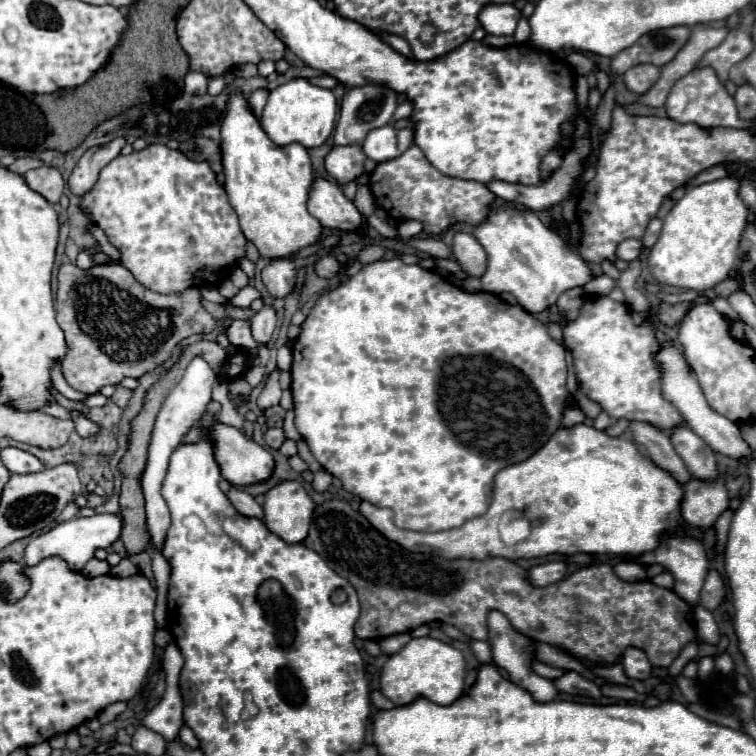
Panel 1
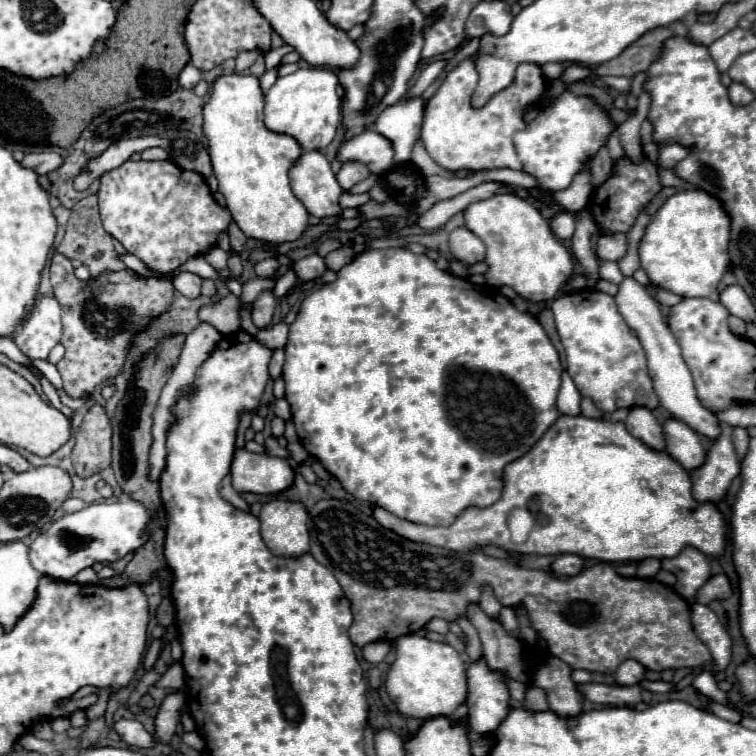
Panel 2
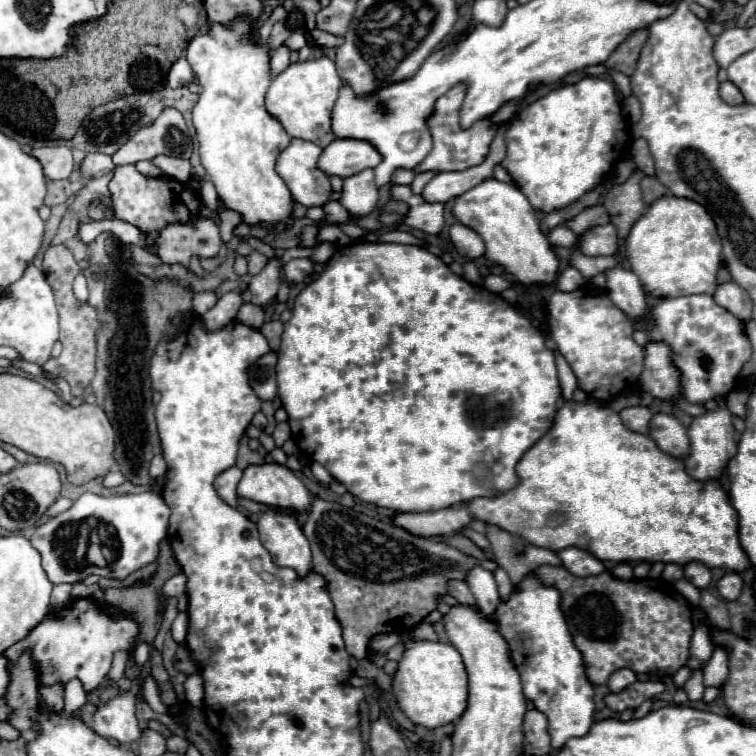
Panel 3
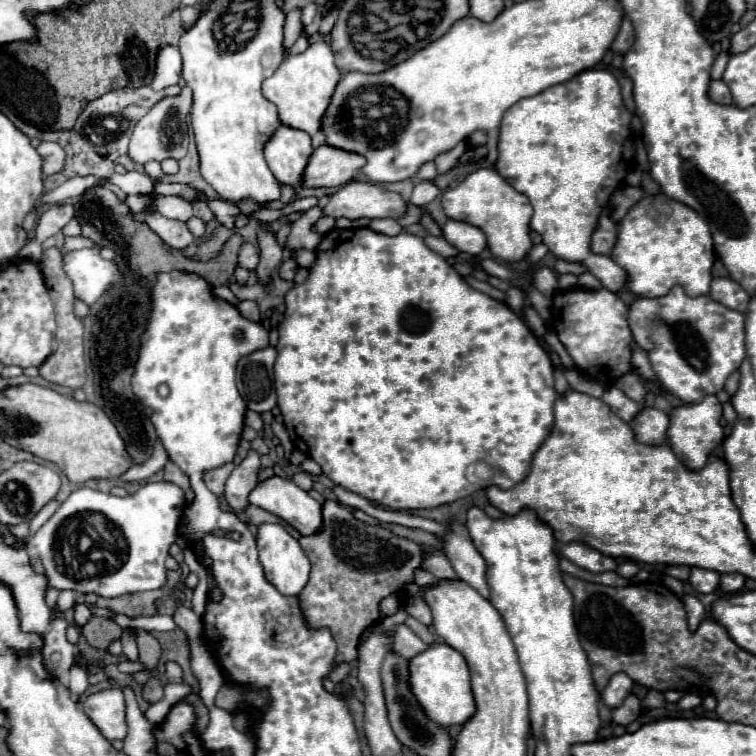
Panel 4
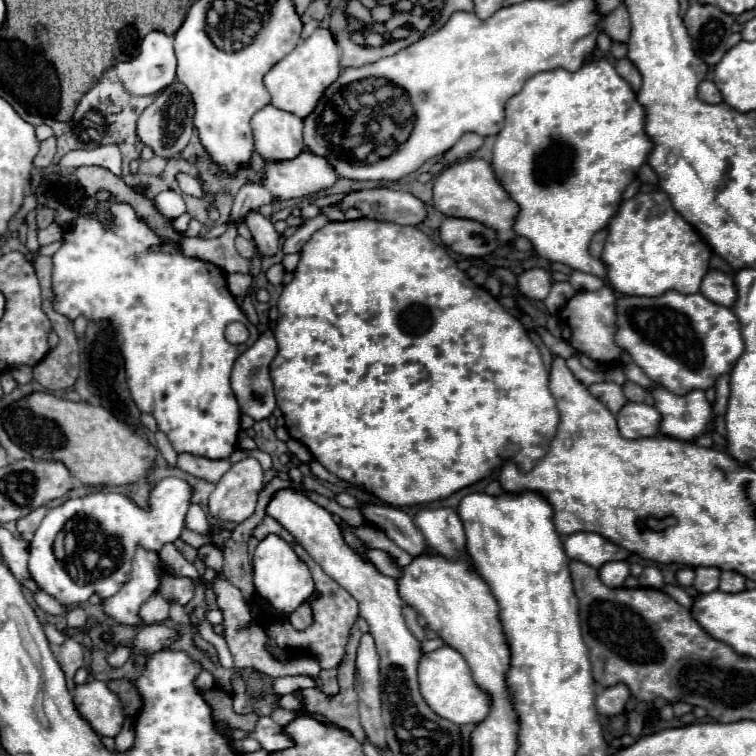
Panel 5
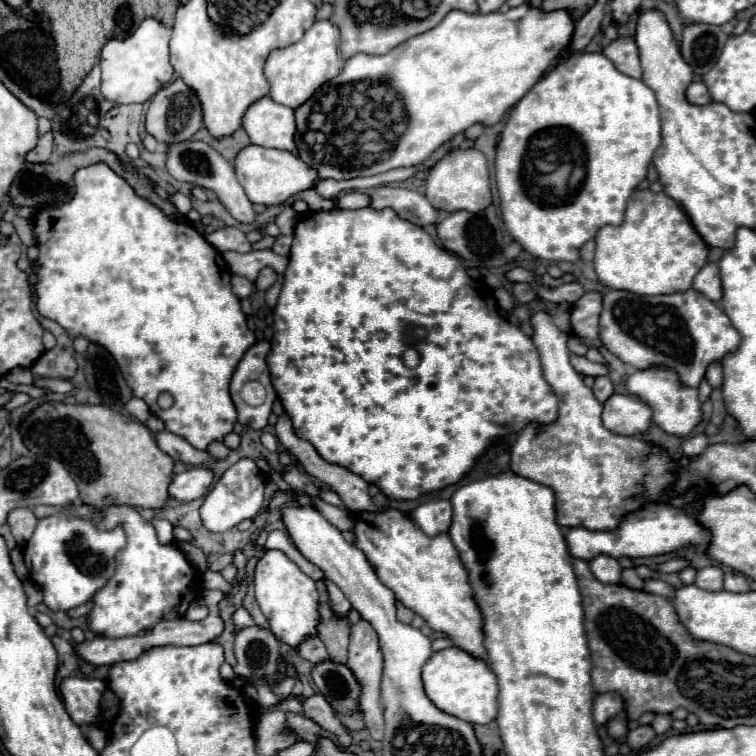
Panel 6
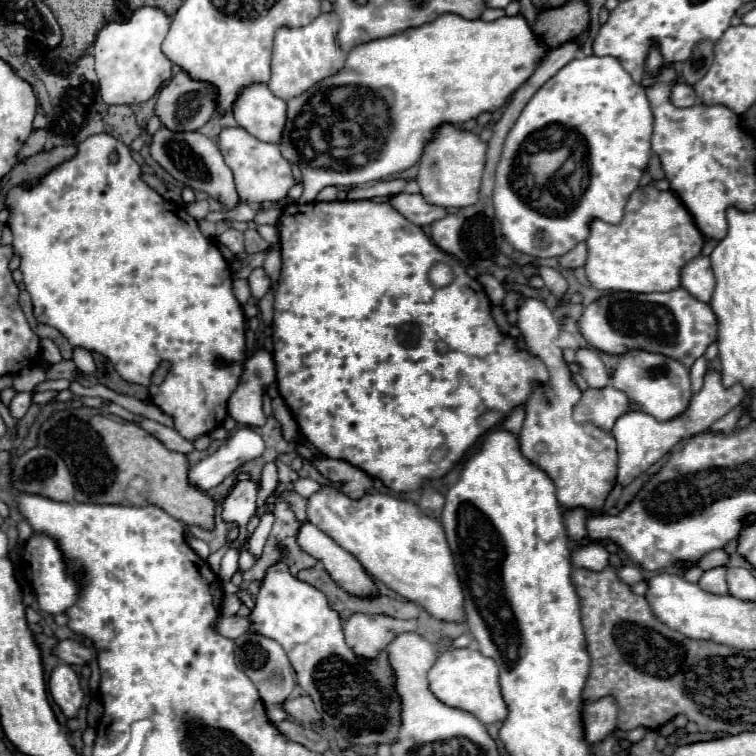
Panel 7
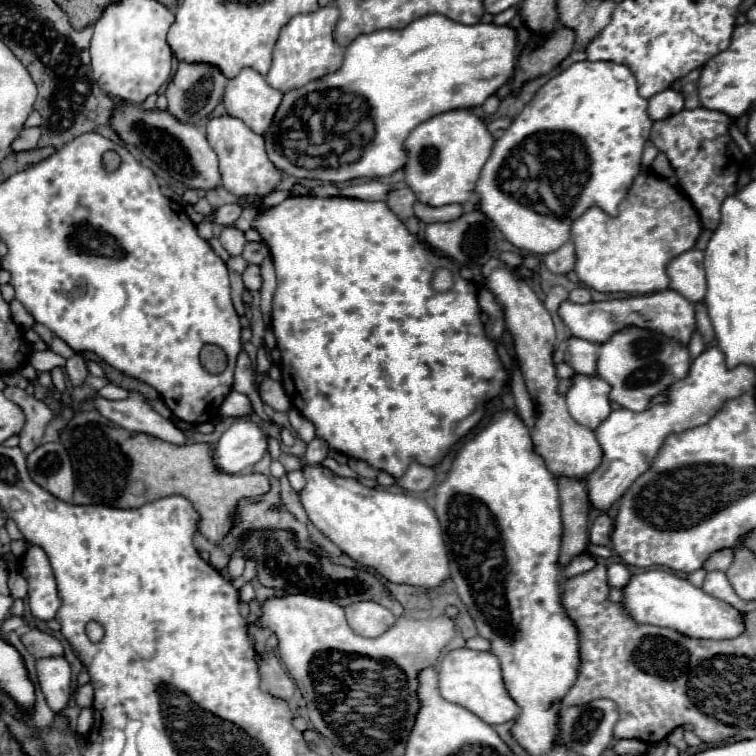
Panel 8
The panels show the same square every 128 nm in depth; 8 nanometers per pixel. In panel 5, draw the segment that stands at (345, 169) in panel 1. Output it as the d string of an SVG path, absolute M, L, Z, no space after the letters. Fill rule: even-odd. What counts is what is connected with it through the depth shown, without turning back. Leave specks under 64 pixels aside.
M390 188L356 190L356 192L346 194L336 206L342 212L356 208L366 218L394 222L394 224L416 226L426 218L424 202L414 198L410 192L390 190ZM318 214L316 218L306 220L306 222L284 242L284 252L286 252L286 254L292 254L292 252L302 250L302 246L310 240L310 236L312 236L316 230L320 230L322 226L326 226L328 222L330 222L330 218L328 218L326 214Z

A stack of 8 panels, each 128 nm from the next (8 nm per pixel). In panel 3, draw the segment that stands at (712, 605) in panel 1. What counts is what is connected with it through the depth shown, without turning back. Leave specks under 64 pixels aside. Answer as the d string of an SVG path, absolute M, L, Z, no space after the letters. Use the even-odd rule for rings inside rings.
M730 572L726 574L720 582L718 582L718 592L722 598L726 600L736 600L740 596L740 590L742 590L742 578L740 574L736 572ZM678 580L678 582L674 582L674 588L692 604L692 606L698 606L698 602L700 602L700 590L696 588L696 586L692 586L692 584L688 584L688 580Z

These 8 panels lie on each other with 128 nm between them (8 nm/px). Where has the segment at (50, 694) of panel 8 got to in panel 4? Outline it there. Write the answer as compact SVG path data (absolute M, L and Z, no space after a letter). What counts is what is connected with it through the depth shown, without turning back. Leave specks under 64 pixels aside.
M108 688L104 692L92 694L82 704L82 710L108 740L126 738L128 724L126 724L126 704L122 690Z

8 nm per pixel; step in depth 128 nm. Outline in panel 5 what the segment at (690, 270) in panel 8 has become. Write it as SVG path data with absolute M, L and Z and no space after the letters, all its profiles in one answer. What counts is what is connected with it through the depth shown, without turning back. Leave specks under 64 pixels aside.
M710 270L700 286L700 292L722 306L732 308L732 304L736 302L736 286L734 286L734 278L720 272L720 270Z

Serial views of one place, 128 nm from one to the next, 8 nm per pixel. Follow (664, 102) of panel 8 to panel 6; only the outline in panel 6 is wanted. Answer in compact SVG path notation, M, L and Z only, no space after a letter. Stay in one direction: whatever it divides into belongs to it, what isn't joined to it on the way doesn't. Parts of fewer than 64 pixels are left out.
M692 82L688 86L688 90L686 90L686 98L692 104L710 104L712 102L710 92L708 92L708 88L706 88L704 82Z

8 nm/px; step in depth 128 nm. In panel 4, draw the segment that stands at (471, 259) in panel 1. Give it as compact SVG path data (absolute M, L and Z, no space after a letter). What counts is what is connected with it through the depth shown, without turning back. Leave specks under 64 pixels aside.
M448 220L444 230L444 238L462 252L468 252L472 256L480 254L486 248L486 236L484 232L480 232L480 228L466 224L466 222L456 222L456 220Z

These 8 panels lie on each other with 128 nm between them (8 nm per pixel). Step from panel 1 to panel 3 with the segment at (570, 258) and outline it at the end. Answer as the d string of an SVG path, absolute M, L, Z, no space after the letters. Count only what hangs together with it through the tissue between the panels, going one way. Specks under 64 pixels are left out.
M494 178L484 180L476 188L458 196L452 212L460 224L472 228L484 240L486 258L504 270L504 278L508 282L534 286L552 284L556 280L560 260L548 238L542 234L532 204L528 204L528 198L516 186Z

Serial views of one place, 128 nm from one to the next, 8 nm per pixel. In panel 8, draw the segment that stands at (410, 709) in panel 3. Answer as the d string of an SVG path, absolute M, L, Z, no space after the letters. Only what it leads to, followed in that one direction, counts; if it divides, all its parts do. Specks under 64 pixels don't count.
M470 648L450 650L438 670L438 690L444 700L460 704L482 718L486 724L502 724L518 716L518 708L504 688L502 674L498 670L498 660L490 652L476 652Z

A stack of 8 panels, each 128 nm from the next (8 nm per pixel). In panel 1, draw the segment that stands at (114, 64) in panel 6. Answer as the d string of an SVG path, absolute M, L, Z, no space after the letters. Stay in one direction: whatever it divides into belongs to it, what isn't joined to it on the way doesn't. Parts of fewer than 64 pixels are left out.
M188 72L186 80L184 80L184 90L188 94L206 94L206 90L208 90L208 76L204 76L200 72Z

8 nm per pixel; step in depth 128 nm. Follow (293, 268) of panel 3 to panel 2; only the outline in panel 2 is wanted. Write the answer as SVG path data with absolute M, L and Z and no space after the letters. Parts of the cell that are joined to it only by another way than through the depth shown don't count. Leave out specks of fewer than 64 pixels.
M312 254L312 256L306 256L306 258L298 260L294 264L294 268L296 268L298 280L316 280L328 270L326 260L322 256L318 256L318 254Z

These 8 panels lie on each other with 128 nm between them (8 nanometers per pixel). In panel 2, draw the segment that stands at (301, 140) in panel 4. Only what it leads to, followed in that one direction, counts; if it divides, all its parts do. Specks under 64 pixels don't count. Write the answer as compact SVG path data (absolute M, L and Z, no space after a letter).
M312 150L300 156L290 170L290 184L296 198L312 216L326 218L342 214L338 204L342 188L336 182L328 160L320 152Z

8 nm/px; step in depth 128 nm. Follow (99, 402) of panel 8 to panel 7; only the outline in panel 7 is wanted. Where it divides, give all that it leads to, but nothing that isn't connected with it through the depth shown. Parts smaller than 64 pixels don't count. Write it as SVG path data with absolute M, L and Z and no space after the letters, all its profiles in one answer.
M144 418L144 420L140 422L140 426L142 426L148 434L156 436L168 450L182 452L182 454L190 454L190 452L194 452L194 444L192 444L190 440L182 438L174 428L162 426L162 424L158 424L158 422L154 422L154 420L148 420L148 418Z

